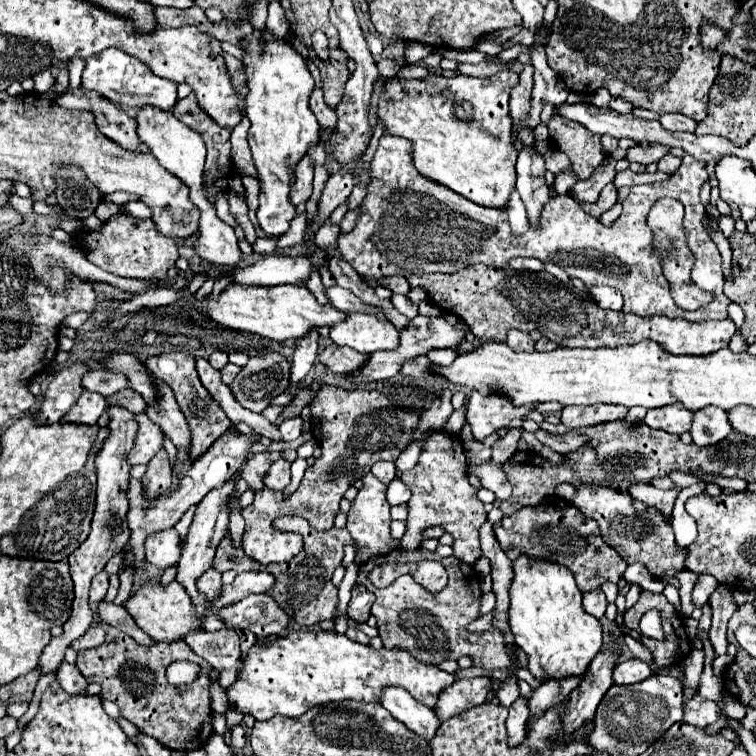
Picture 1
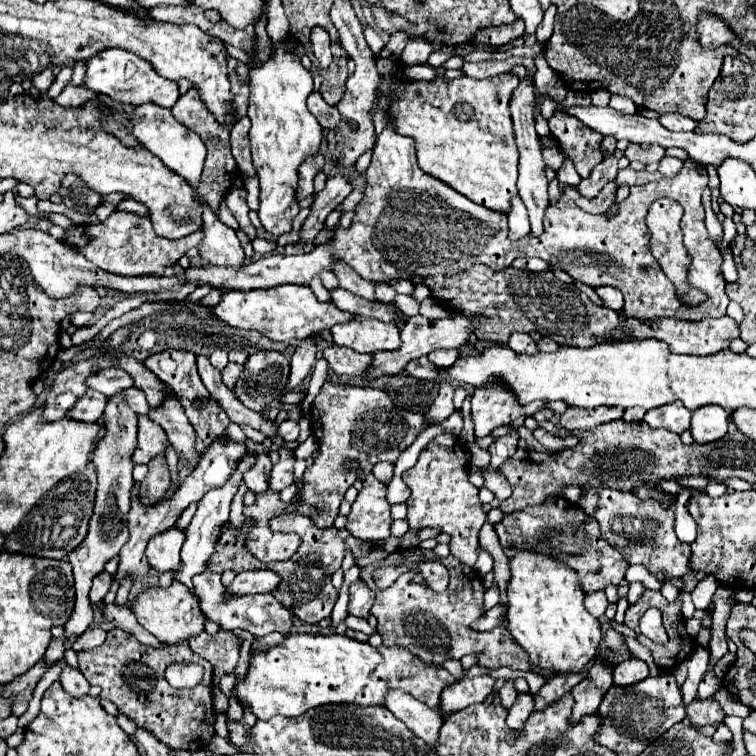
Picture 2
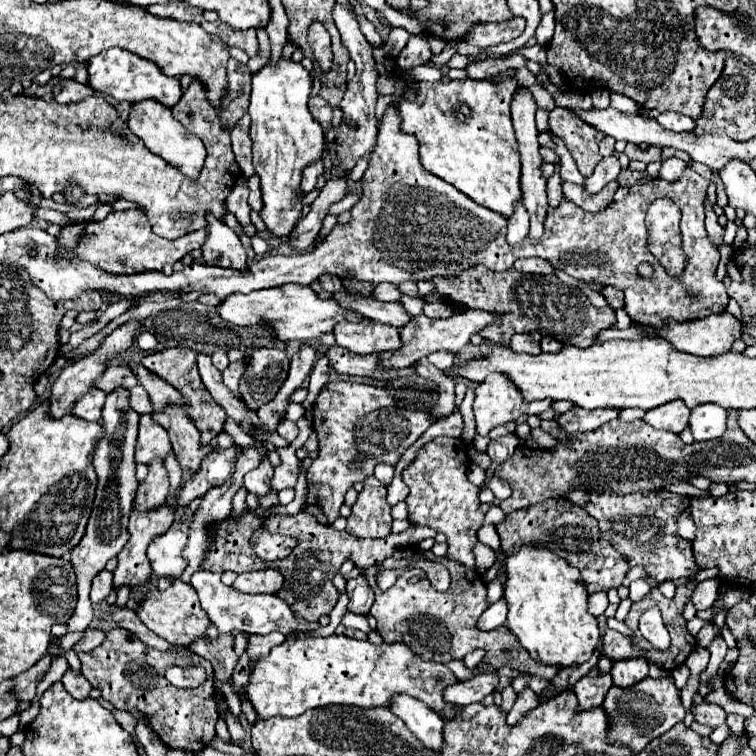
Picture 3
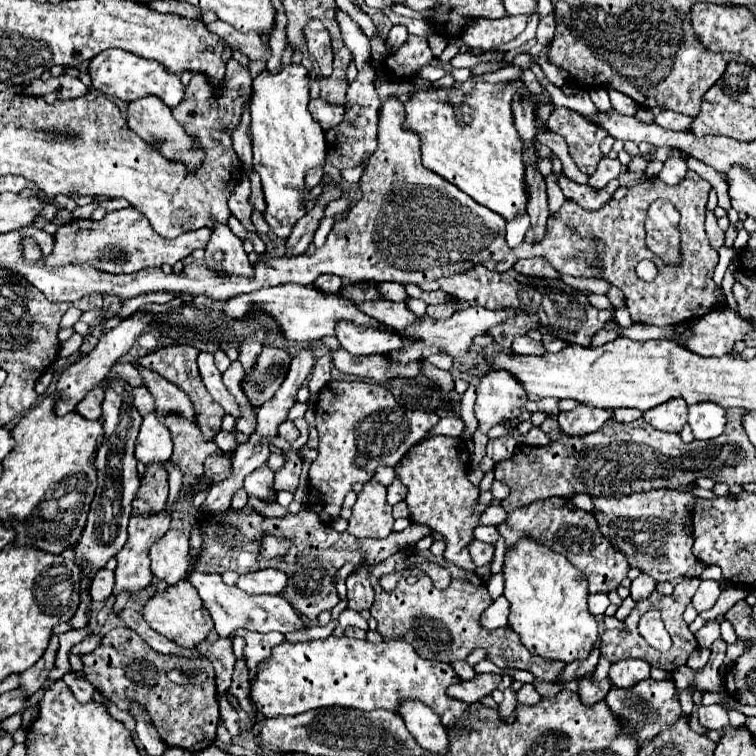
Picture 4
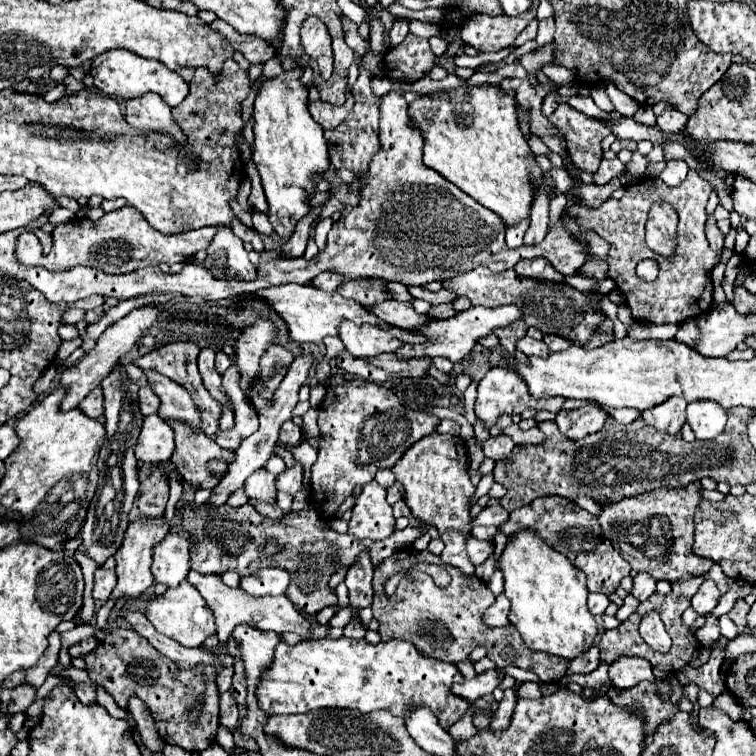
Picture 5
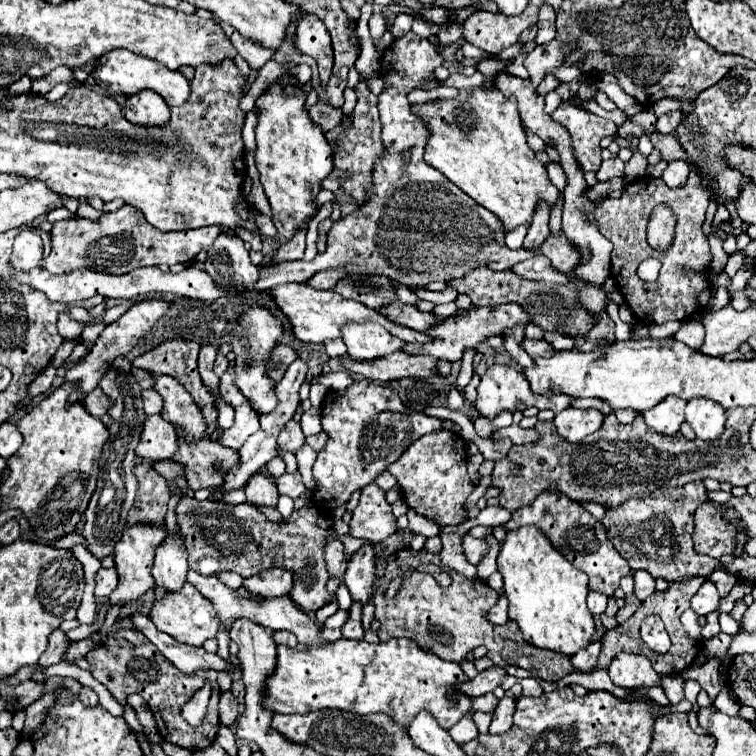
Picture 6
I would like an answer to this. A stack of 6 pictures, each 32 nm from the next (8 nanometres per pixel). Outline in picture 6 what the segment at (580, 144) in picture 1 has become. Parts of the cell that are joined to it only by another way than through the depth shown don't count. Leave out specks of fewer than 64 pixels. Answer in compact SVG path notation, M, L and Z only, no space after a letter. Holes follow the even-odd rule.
M562 102L552 118L564 124L572 136L576 158L584 170L596 172L600 168L600 140L604 136L616 136L616 122L600 118L574 102Z

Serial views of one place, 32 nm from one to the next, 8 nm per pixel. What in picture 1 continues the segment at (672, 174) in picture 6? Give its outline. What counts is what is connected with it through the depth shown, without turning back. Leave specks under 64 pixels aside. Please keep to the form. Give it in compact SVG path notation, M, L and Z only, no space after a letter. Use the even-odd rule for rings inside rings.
M666 154L666 156L658 162L658 170L672 176L672 174L680 168L680 164L682 164L682 158L676 158L676 156L672 156L672 154Z

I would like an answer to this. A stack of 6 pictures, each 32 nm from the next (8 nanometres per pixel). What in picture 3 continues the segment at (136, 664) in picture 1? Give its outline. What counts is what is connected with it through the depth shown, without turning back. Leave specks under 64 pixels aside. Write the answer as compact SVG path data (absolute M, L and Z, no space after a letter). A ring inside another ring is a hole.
M124 628L110 630L104 638L104 644L94 648L92 652L78 654L78 658L82 662L84 678L102 692L102 698L118 710L132 712L136 718L138 712L148 716L150 726L158 732L160 740L168 748L200 752L214 740L214 726L220 718L218 704L214 698L214 684L200 684L196 688L176 688L164 678L164 672L170 666L204 666L204 670L212 676L212 666L208 660L196 654L192 656L188 648L180 646L178 652L162 654L158 650L148 648L144 642L136 640L132 632L124 632Z

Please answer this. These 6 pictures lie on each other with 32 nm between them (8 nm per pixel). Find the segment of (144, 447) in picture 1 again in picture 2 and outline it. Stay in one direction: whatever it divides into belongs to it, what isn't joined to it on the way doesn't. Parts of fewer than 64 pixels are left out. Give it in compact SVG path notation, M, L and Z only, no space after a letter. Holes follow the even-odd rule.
M148 416L138 418L138 446L134 450L134 464L148 464L154 456L168 450L166 432Z

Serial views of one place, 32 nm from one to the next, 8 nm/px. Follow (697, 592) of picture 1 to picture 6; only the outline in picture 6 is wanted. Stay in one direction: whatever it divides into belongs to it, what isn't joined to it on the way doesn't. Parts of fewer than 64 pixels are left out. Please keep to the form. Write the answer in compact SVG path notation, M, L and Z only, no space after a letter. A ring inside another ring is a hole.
M706 580L706 582L700 586L700 590L692 596L690 608L692 608L696 614L706 616L706 614L714 612L714 610L718 608L718 604L720 604L720 594L718 594L714 582Z

